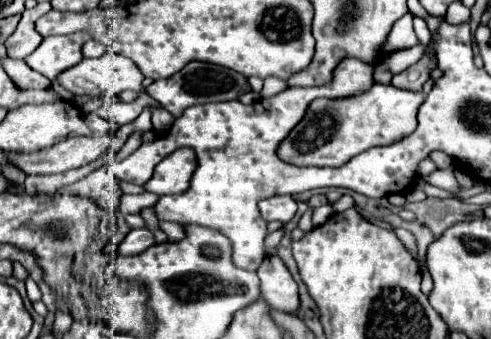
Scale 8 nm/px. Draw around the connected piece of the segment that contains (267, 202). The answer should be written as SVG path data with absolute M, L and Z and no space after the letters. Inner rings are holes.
M275 195L269 199L261 200L258 207L262 218L266 222L271 222L273 219L279 219L283 223L291 221L297 213L297 203L291 195Z

